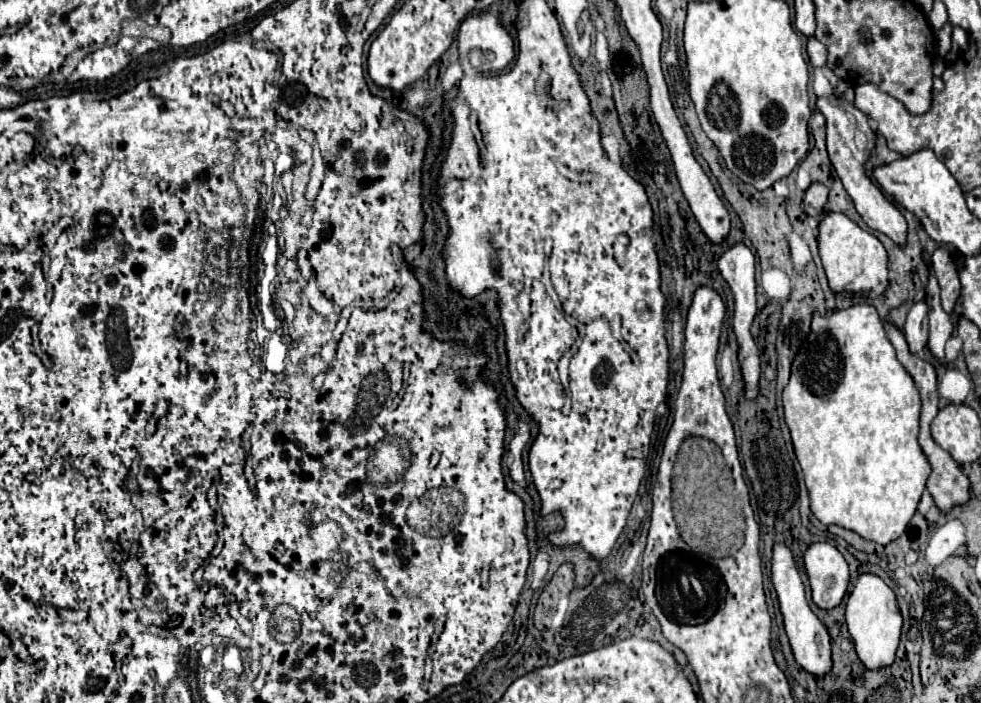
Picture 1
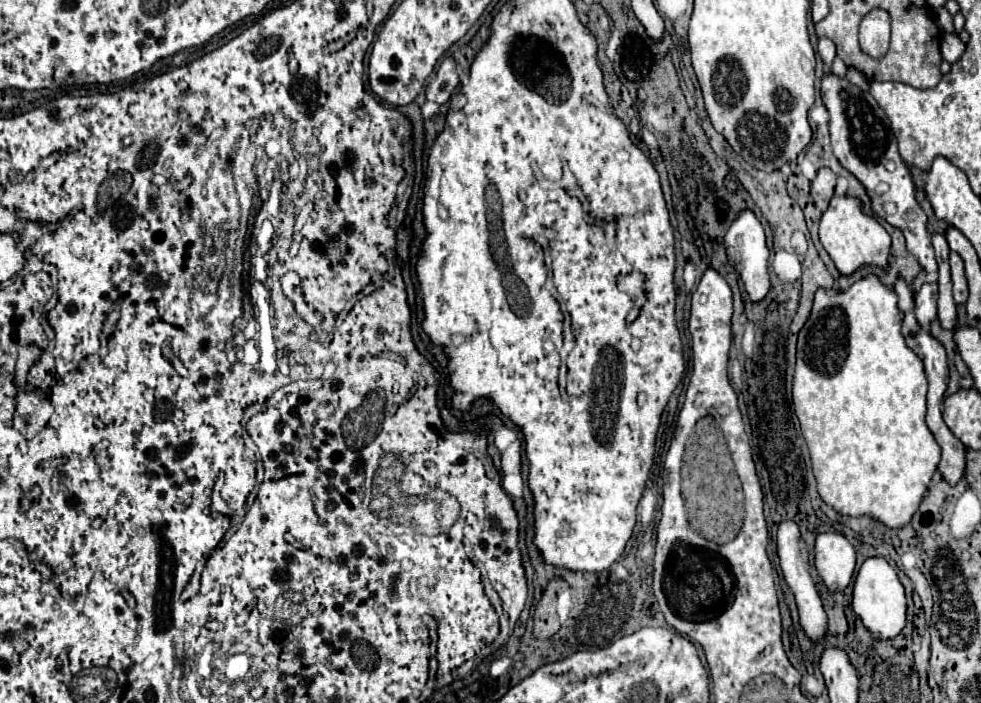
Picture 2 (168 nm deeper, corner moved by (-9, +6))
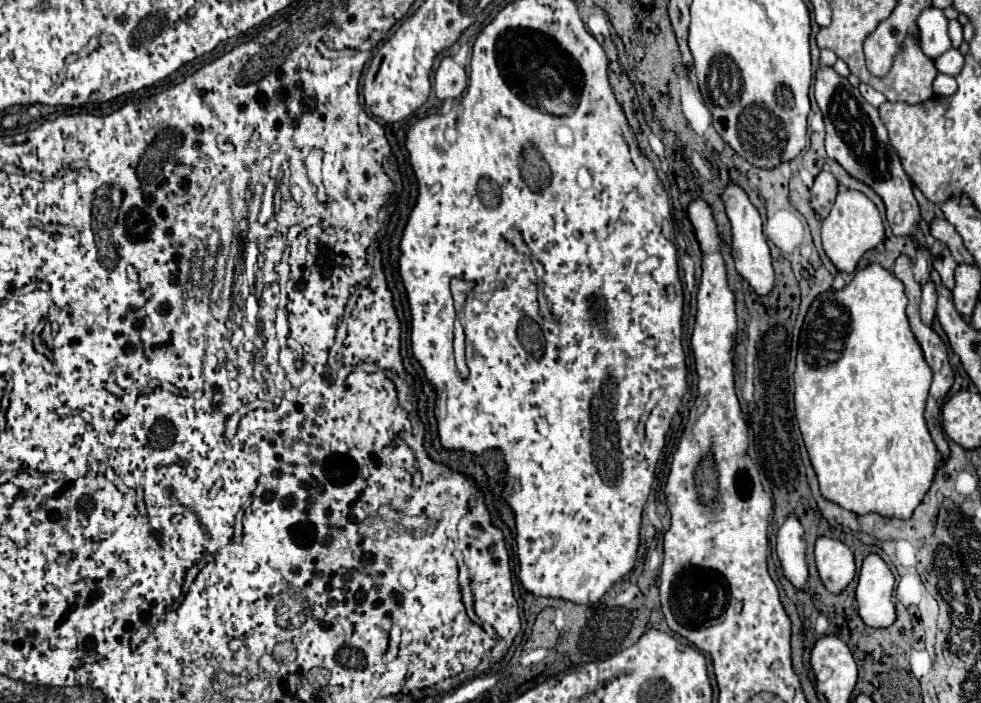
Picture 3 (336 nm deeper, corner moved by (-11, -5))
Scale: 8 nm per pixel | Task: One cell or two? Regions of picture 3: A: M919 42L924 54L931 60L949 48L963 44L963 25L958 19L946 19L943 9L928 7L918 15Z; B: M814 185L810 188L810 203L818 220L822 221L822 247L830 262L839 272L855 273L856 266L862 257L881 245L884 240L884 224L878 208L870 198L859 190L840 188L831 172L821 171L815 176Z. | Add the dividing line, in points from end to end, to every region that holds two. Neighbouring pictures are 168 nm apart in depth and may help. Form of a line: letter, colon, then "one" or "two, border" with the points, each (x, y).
A: two, border (949, 19), (946, 29), (952, 46)
B: two, border (840, 188), (832, 205), (823, 221)

